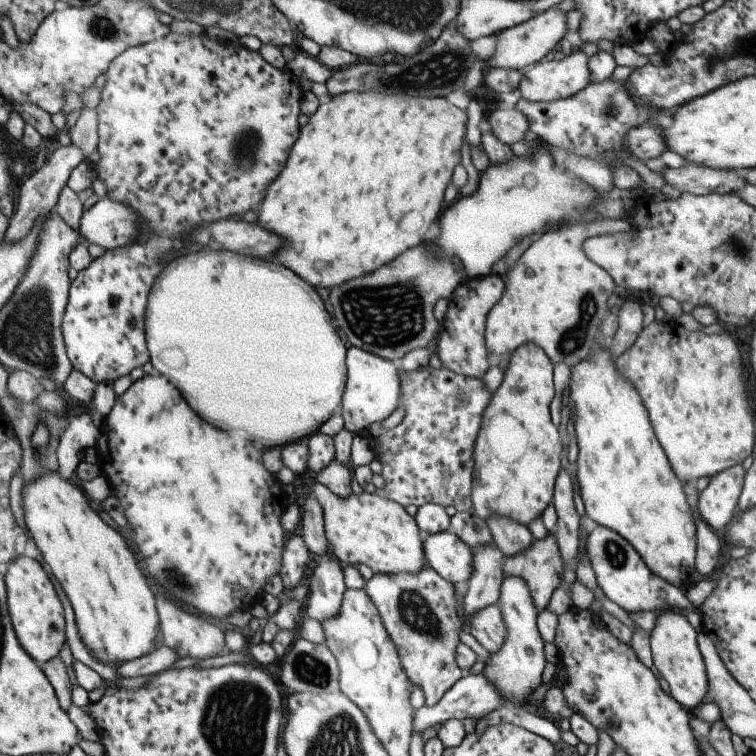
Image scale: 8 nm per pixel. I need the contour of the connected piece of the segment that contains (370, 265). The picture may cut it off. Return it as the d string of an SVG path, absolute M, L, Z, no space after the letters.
M345 92L337 96L329 96L319 102L315 112L309 115L305 126L299 129L299 136L291 146L291 152L287 156L287 162L279 176L265 188L265 198L255 206L257 220L255 224L263 230L275 234L279 238L279 244L283 246L279 252L279 262L295 272L299 278L303 278L311 288L335 288L343 282L349 282L351 278L359 278L369 274L371 270L391 262L395 256L403 254L405 250L421 244L425 230L431 226L431 222L437 218L441 204L443 204L443 191L447 182L451 180L453 168L459 164L459 152L465 139L465 123L467 120L465 110L457 110L455 106L449 106L445 97L425 96L425 98L409 98L409 96L395 96L395 94L375 94L375 92Z

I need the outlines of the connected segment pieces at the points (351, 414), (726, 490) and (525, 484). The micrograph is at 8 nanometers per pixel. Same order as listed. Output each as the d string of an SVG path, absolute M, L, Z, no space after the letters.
M361 348L346 349L345 384L339 413L347 432L363 433L369 424L379 424L400 405L399 363L394 363L365 352Z
M733 465L717 472L697 499L697 512L703 522L717 532L723 532L733 518L737 499L741 492L744 471L741 465Z
M525 342L509 355L503 370L501 384L492 392L491 402L483 410L479 432L473 444L473 468L471 477L472 511L479 517L505 516L527 527L529 522L539 518L543 508L551 502L554 482L561 464L561 440L557 427L549 418L549 403L553 400L552 364L545 352Z

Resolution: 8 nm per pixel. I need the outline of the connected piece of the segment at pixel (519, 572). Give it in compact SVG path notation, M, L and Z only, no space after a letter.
M547 532L543 539L533 538L531 546L529 548L523 548L521 554L515 554L515 556L504 557L501 570L503 570L503 577L515 576L515 578L523 578L523 582L527 584L529 588L529 594L531 594L531 600L533 600L533 606L537 613L543 611L549 597L552 592L557 590L560 584L560 575L564 568L568 568L561 562L561 554L559 554L559 548L553 540L553 534Z

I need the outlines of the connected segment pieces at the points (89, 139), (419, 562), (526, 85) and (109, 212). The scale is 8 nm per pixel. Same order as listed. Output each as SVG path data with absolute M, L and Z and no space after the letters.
M94 108L81 110L73 127L66 130L69 142L81 150L83 161L96 149L97 136L97 114Z
M312 476L298 478L294 485L300 498L308 491L322 508L323 532L328 550L341 566L365 564L372 574L417 574L426 565L419 528L414 518L401 505L385 498L379 491L367 493L362 490L358 495L351 492L345 498L337 498L321 483L315 482Z
M582 45L577 46L568 56L560 60L541 59L523 71L523 78L517 84L517 90L526 101L553 101L567 98L583 90L589 83L588 58L583 52Z
M103 197L81 214L77 232L87 244L115 250L135 242L139 224L141 220L137 220L137 214L127 204Z

